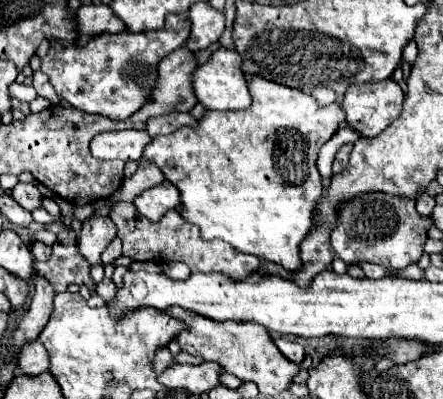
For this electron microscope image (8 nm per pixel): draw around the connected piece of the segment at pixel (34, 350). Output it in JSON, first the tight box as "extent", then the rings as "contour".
{"extent":[18,339,50,375],"contour":[[[38,339],[30,347],[28,345],[24,347],[24,351],[18,359],[18,365],[20,365],[22,373],[26,373],[26,375],[40,375],[40,373],[46,373],[50,369],[48,355],[42,349],[42,345],[38,345]]]}

